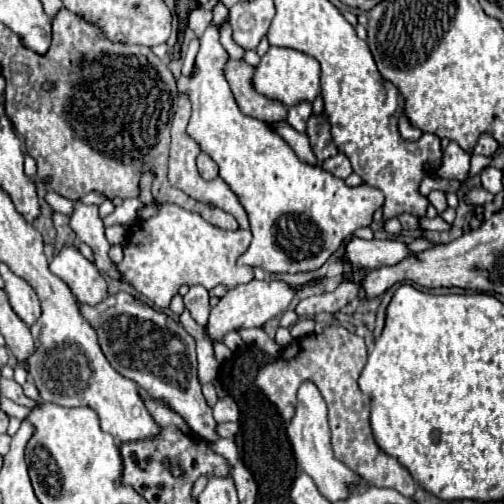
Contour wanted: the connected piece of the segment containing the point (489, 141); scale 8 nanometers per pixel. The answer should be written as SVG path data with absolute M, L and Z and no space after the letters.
M483 133L479 139L477 139L477 143L475 143L475 147L473 147L473 155L487 155L487 157L491 157L491 155L495 155L497 153L497 149L499 149L499 143L493 139L493 135L489 135L489 133Z

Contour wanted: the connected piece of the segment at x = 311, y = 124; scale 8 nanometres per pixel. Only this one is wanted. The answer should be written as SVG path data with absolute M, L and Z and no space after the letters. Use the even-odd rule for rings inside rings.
M323 113L311 115L307 119L307 137L309 137L309 143L311 143L319 163L337 155L337 147L331 141L331 123Z

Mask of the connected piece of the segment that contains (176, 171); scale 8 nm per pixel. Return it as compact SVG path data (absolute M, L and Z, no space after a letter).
M179 93L179 107L175 111L175 119L173 119L173 127L171 127L171 155L169 155L168 163L168 179L169 183L181 191L185 191L189 197L201 201L201 203L207 203L207 205L213 205L213 207L219 207L227 213L231 213L239 227L241 229L249 229L249 219L247 219L247 213L243 209L243 205L239 203L237 195L231 191L231 187L221 179L221 177L215 177L211 181L205 181L199 171L197 171L197 165L195 165L195 159L197 155L201 153L201 147L195 139L191 139L187 135L187 123L189 123L189 117L191 117L191 103L189 103L189 97L185 93Z

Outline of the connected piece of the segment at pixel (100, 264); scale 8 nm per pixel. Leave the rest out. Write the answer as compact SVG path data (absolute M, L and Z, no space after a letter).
M75 201L75 209L71 213L69 219L71 229L75 231L75 235L87 243L93 249L95 255L95 267L103 273L107 273L111 279L123 281L121 271L117 269L117 265L109 259L109 241L105 237L105 227L103 227L103 219L99 217L97 205L83 205L79 201Z

